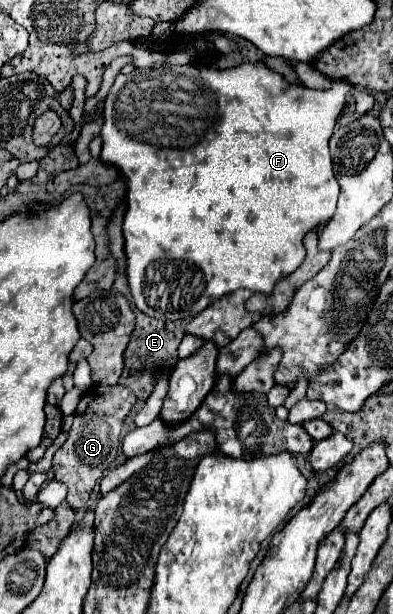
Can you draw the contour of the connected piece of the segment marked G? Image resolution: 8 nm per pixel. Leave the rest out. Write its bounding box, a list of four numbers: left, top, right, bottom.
[54,386,136,510]

